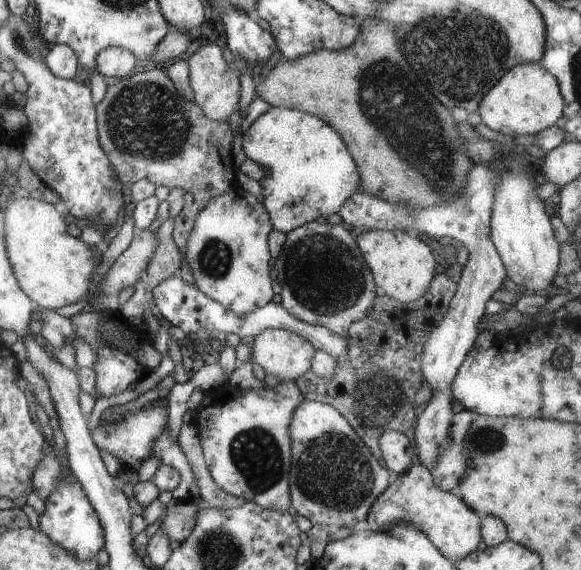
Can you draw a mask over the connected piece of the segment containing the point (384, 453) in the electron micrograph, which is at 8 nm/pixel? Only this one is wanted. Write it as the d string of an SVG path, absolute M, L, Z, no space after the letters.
M390 430L380 434L378 445L384 465L392 475L404 473L412 464L412 447L402 430Z

